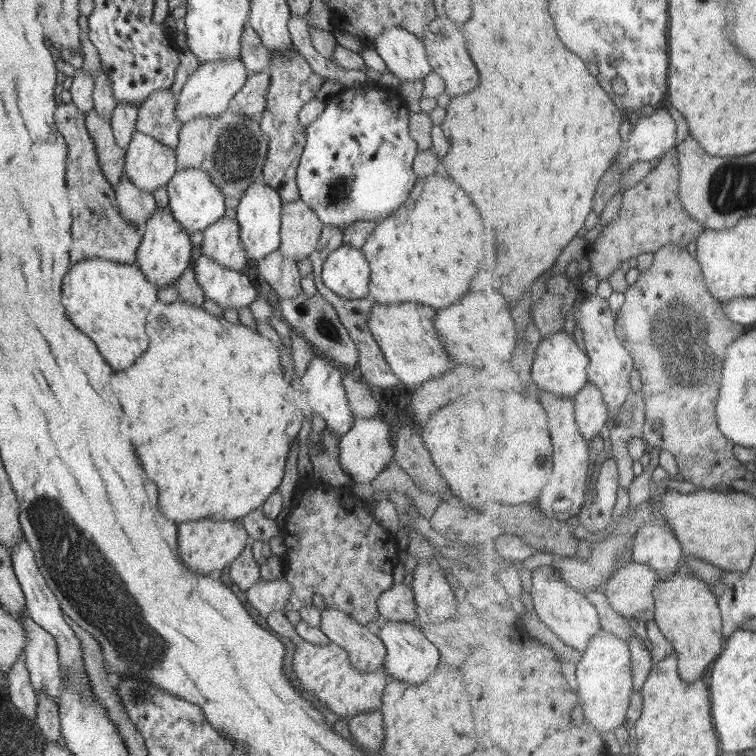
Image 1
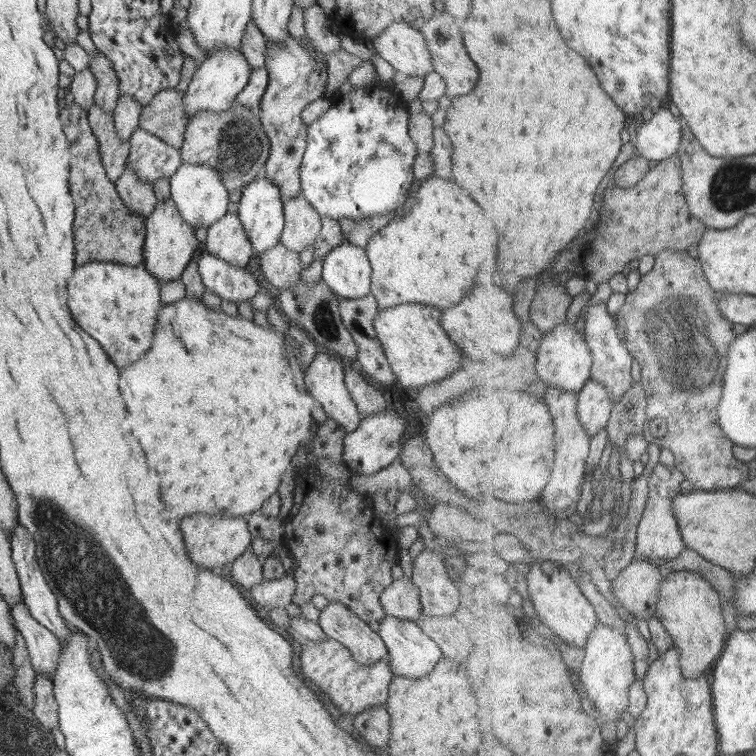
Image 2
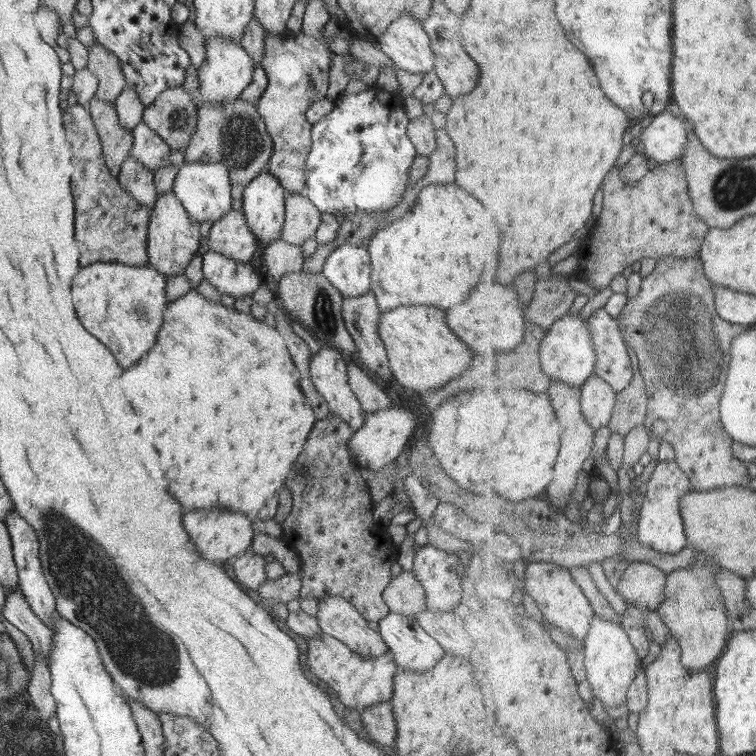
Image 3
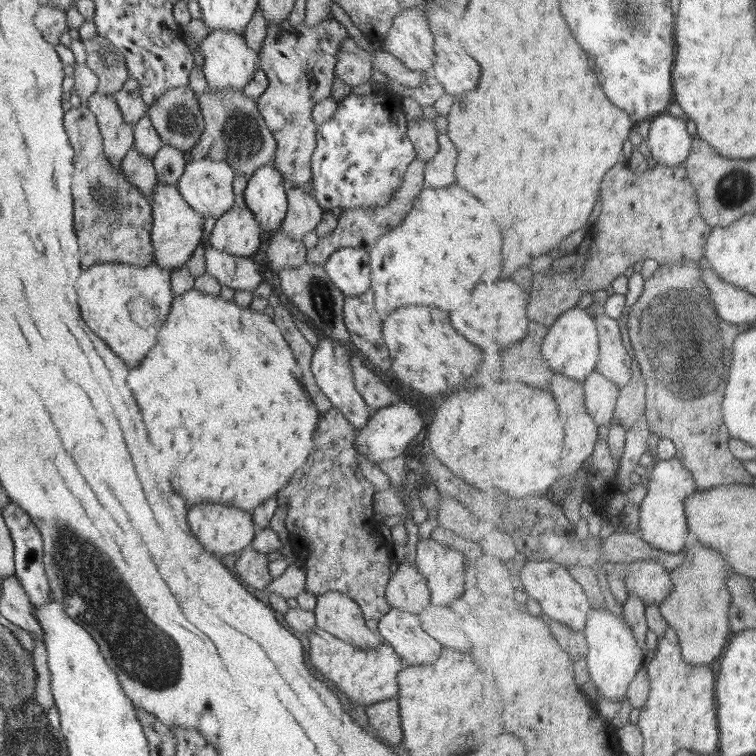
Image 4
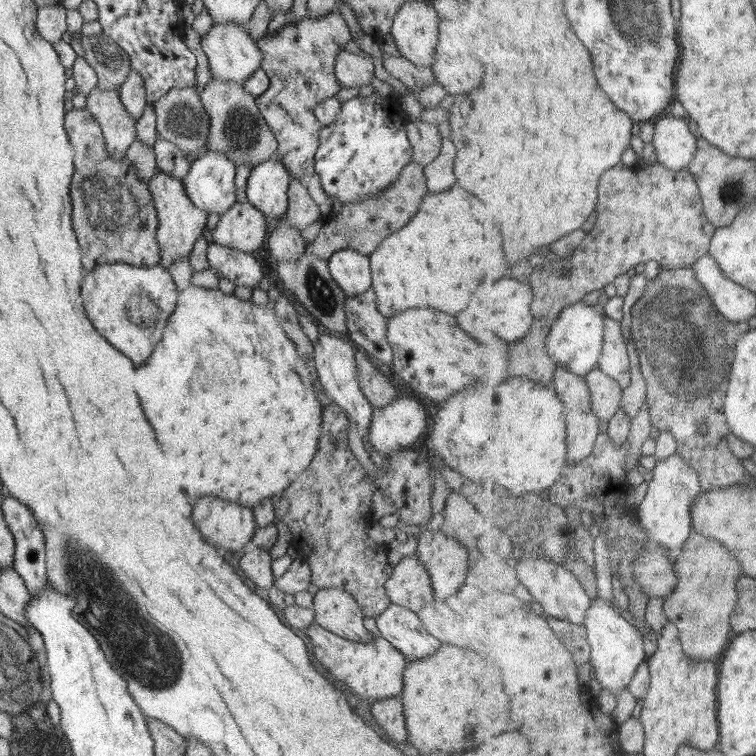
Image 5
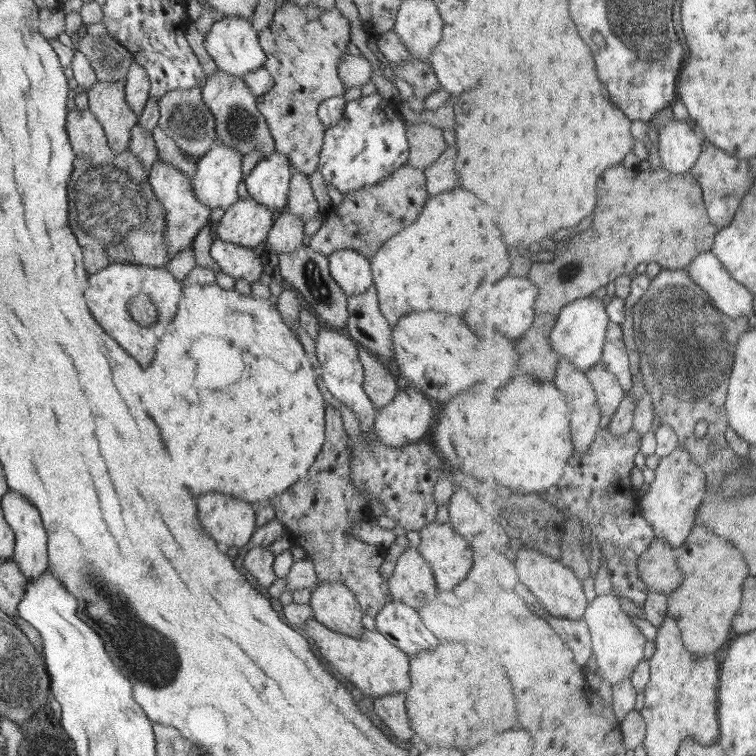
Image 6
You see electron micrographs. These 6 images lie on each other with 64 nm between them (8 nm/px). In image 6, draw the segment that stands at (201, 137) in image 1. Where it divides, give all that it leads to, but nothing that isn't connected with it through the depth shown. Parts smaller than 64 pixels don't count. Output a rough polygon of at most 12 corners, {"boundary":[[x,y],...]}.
{"boundary":[[218,69],[202,100],[216,143],[242,156],[275,151],[243,79]]}

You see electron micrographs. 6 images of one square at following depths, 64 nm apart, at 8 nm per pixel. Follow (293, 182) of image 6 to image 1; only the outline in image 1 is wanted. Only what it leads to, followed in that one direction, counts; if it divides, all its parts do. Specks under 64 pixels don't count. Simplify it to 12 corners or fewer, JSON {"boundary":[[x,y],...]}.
{"boundary":[[300,198],[283,203],[280,252],[316,252],[324,224]]}

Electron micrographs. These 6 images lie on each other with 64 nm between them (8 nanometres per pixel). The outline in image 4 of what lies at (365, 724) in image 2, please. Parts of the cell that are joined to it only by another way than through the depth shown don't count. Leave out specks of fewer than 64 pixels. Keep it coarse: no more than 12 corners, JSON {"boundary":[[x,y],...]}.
{"boundary":[[399,702],[368,705],[370,726],[383,742],[402,742]]}

